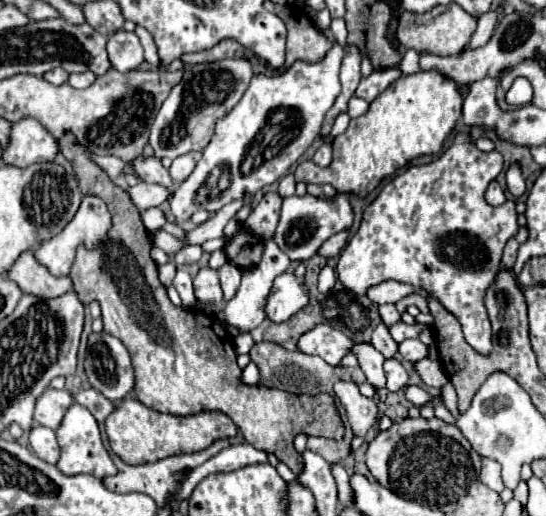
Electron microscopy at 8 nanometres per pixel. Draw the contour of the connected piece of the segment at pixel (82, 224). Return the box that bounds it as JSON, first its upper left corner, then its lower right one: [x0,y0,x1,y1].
[35,197,111,277]

